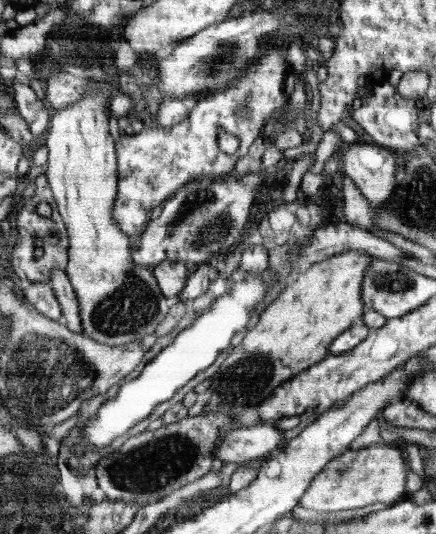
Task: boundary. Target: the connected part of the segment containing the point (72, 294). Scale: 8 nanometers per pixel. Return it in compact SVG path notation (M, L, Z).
M54 268L53 275L50 276L51 288L58 299L64 318L66 319L66 329L70 329L74 333L85 335L82 325L82 316L80 315L80 304L76 291L68 279L68 275L64 270L56 270Z

